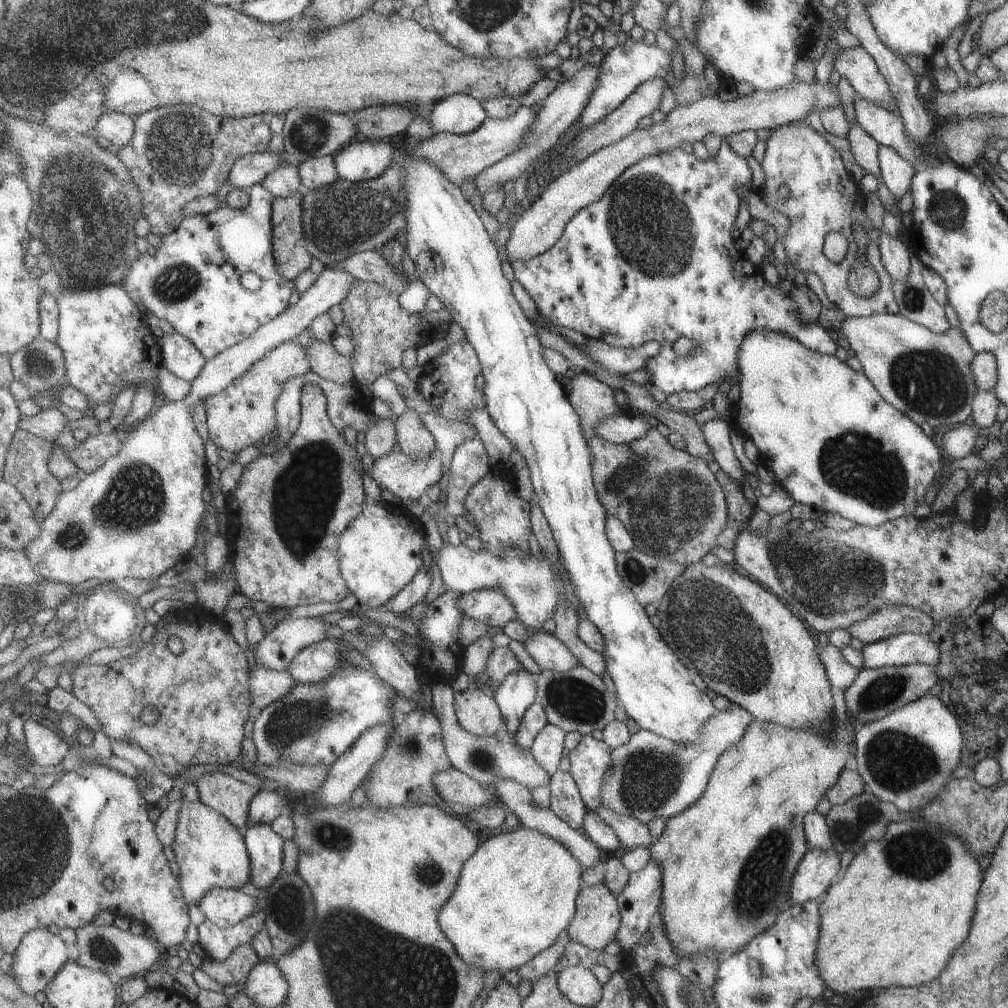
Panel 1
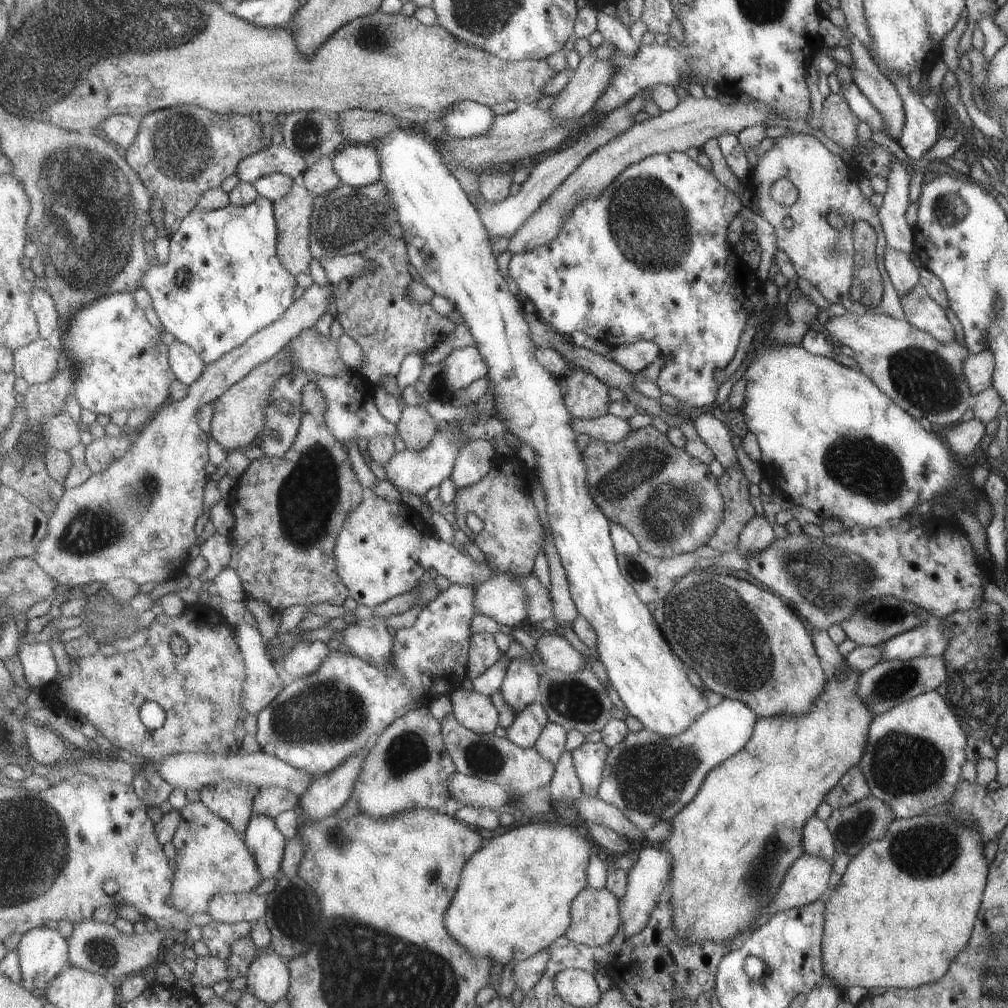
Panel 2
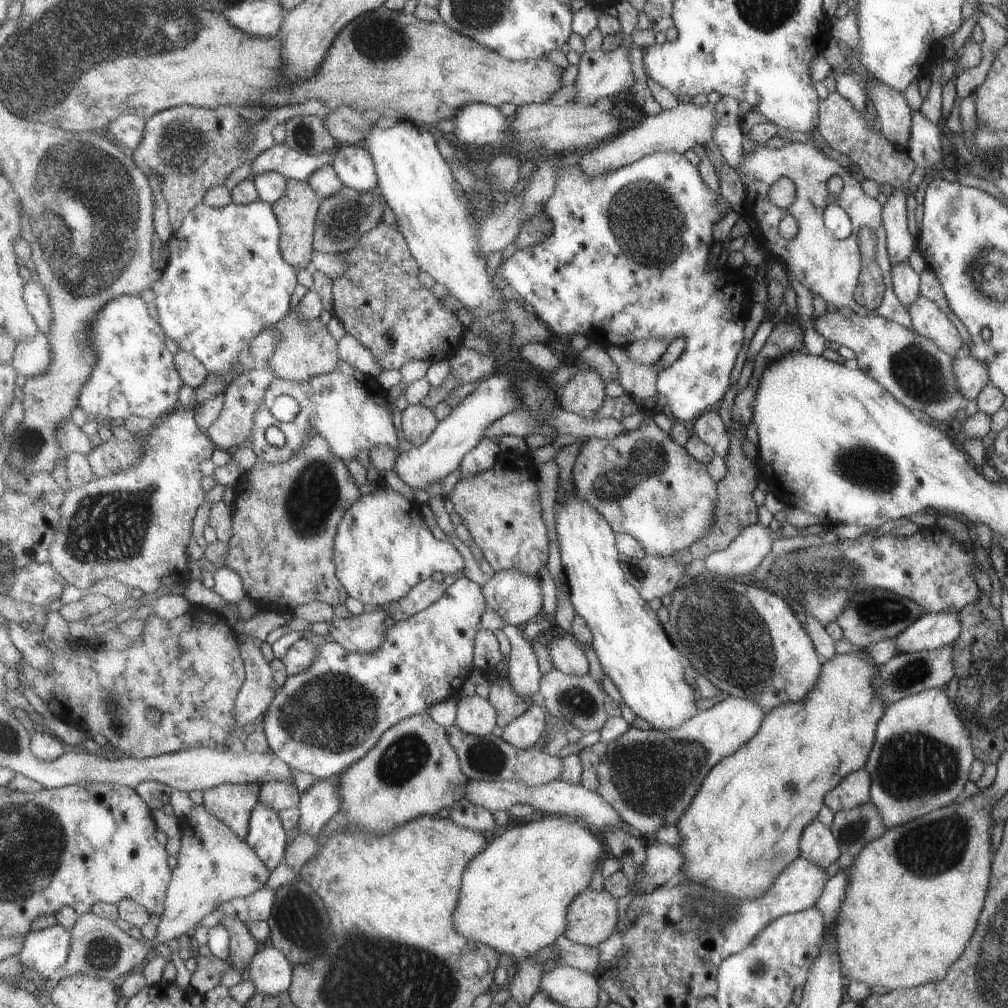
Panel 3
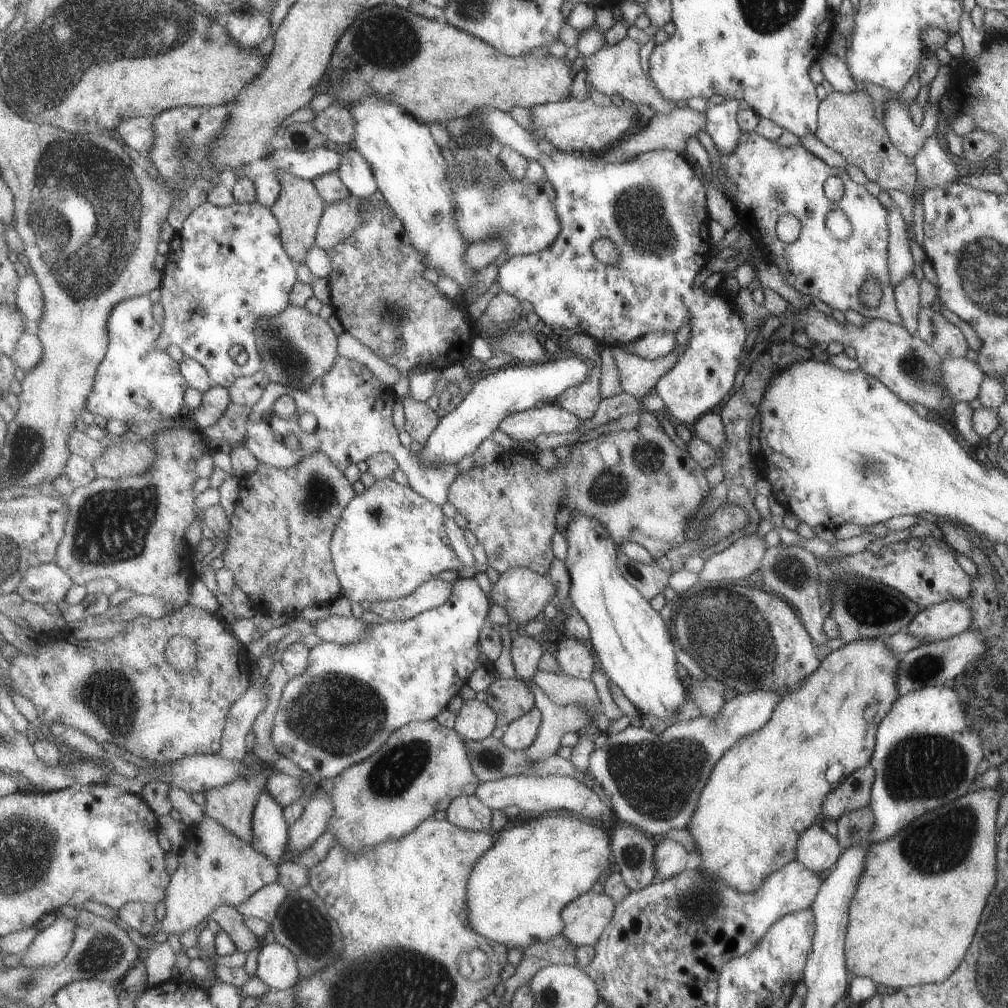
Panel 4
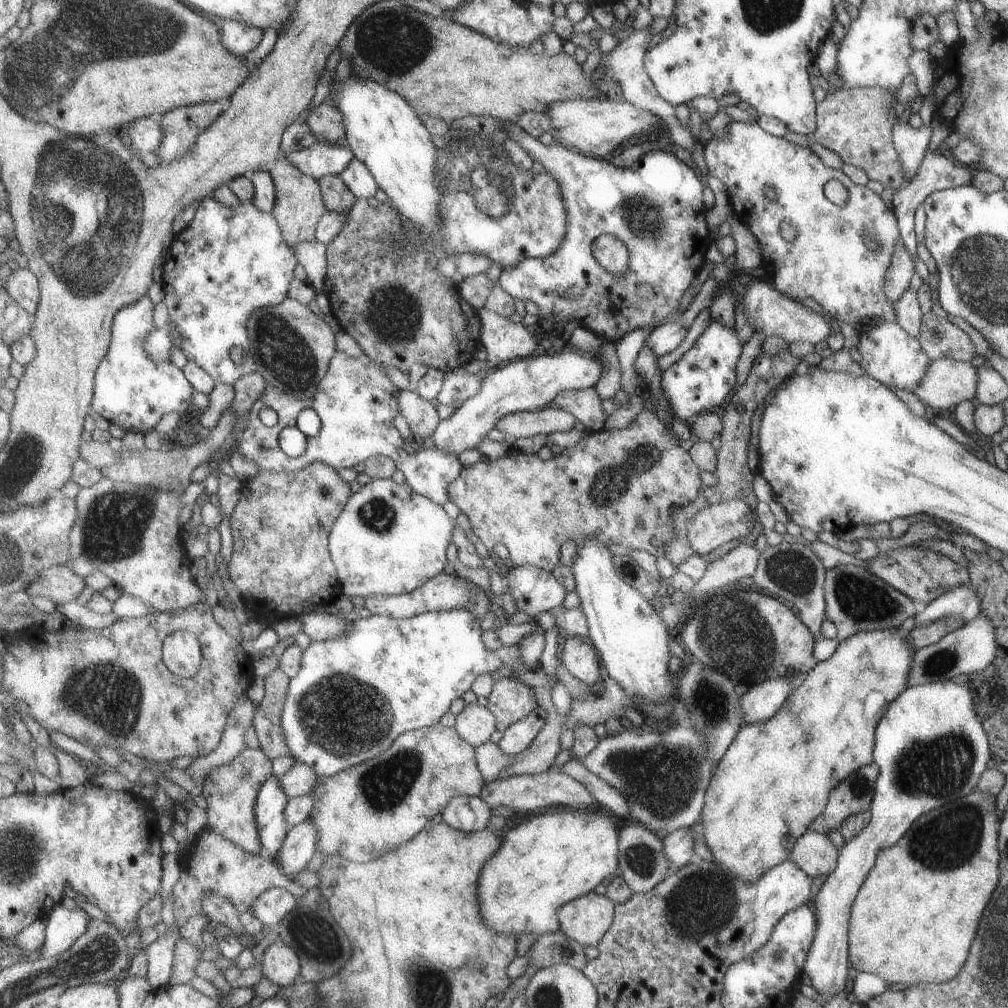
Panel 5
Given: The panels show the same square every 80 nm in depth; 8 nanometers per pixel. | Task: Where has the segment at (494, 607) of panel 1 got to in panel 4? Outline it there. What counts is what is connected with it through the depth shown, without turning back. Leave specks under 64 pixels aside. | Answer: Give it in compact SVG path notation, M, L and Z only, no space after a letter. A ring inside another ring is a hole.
M527 567L510 568L500 573L498 581L491 584L492 600L505 607L520 627L535 620L555 594L557 588L548 575Z

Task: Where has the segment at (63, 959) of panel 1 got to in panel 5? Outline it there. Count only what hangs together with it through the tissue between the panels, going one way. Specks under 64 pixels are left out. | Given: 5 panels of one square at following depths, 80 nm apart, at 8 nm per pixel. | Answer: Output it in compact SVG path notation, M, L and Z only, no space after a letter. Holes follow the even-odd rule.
M56 904L50 907L48 917L50 921L46 928L45 942L40 946L40 958L58 957L88 931L90 917L80 907L67 910Z

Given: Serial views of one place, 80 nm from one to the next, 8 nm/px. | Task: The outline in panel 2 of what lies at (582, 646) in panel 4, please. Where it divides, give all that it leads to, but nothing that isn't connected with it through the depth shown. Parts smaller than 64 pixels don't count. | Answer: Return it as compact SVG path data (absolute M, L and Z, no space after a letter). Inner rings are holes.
M559 630L547 632L537 640L536 650L546 669L559 669L564 673L576 673L589 668L586 658Z

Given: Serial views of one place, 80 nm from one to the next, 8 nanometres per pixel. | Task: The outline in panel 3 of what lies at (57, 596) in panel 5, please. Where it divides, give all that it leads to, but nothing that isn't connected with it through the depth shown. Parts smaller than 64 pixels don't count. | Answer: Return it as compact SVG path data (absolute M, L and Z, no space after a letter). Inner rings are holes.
M31 563L17 572L13 584L4 594L18 601L48 607L51 602L58 602L68 582L51 566L51 563Z

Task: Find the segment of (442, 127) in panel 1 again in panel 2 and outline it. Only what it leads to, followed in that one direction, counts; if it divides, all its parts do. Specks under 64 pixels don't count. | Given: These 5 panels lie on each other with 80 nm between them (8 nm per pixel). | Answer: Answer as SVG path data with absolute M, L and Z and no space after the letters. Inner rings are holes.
M465 99L447 109L441 121L450 136L473 138L485 134L497 117L490 106Z

